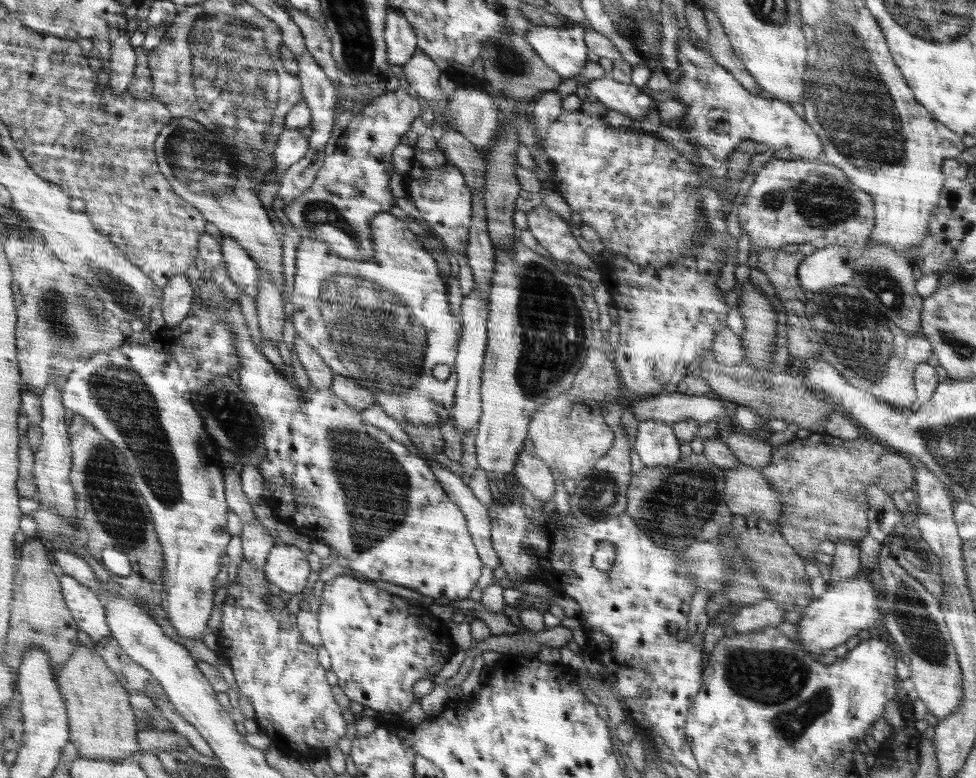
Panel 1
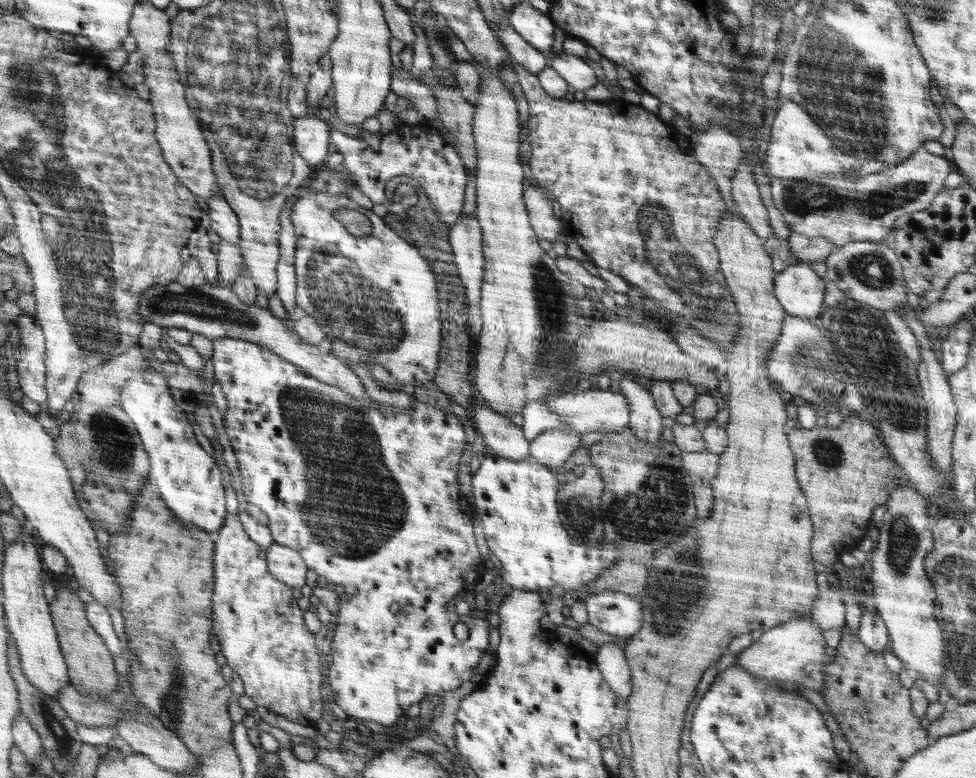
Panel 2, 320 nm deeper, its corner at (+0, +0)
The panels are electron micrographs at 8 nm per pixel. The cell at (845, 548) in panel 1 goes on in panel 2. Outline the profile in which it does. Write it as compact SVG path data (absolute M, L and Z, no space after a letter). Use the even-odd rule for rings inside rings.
M832 587L827 592L820 592L820 597L815 601L815 609L812 610L811 620L824 631L844 627L846 610L843 599L842 591L836 591Z

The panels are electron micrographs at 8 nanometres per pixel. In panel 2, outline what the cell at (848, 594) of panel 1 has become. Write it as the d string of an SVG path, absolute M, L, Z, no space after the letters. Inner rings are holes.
M811 619L791 620L775 629L761 632L749 648L738 654L737 665L747 670L756 678L770 681L794 682L800 688L823 689L826 675L820 666L826 664L824 656L824 638L822 629Z

